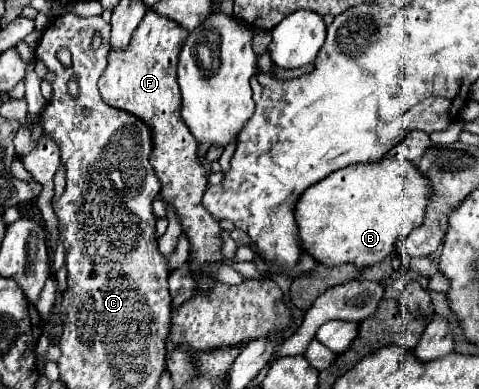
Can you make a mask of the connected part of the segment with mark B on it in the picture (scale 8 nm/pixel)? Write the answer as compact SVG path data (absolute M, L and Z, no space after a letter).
M384 155L380 161L374 163L348 165L340 171L334 171L324 181L312 185L312 189L308 189L308 193L304 193L304 197L300 199L300 205L296 205L296 221L300 229L302 249L314 255L318 261L324 261L326 265L354 263L358 267L372 267L392 253L398 239L408 237L412 229L422 225L432 195L432 183L408 159Z

